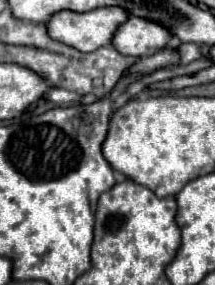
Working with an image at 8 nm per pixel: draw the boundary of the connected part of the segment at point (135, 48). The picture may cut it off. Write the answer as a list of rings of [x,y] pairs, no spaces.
[[[131,16],[125,24],[119,26],[113,38],[113,46],[127,56],[141,58],[141,56],[151,56],[159,52],[171,40],[173,40],[173,34],[163,24]]]

